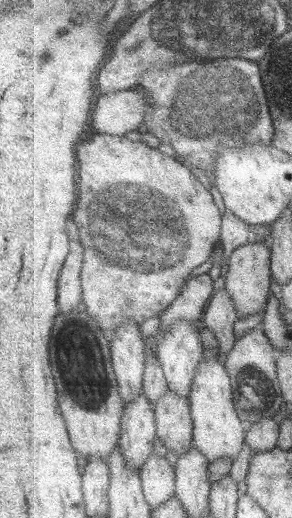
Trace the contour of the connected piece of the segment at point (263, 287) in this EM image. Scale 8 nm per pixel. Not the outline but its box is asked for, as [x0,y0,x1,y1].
[226,240,274,318]

